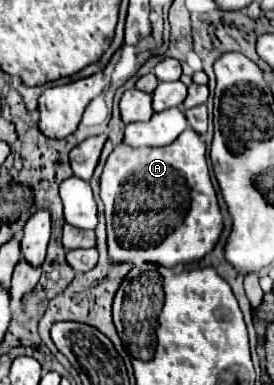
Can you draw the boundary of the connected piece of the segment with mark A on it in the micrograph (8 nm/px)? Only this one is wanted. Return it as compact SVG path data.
M192 128L164 148L134 148L118 144L106 160L100 178L100 198L106 206L108 256L114 262L154 262L164 268L194 262L214 250L224 228L218 196L208 172L206 144Z

